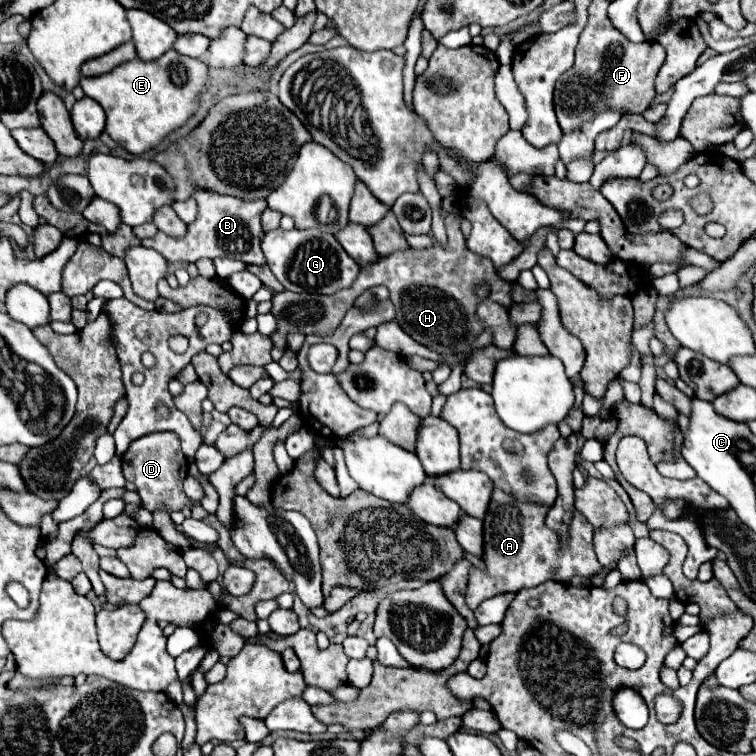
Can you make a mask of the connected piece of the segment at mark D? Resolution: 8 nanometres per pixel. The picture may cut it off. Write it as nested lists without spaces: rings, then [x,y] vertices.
[[[159,432],[147,434],[135,440],[129,450],[121,458],[123,462],[123,476],[127,482],[137,486],[137,494],[141,496],[145,508],[149,512],[155,510],[183,510],[185,506],[193,508],[195,502],[183,496],[183,480],[187,476],[187,458],[181,452],[181,440],[175,432]]]

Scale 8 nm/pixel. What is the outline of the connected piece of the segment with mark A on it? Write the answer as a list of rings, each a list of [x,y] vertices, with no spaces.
[[[493,490],[489,512],[483,520],[485,524],[485,556],[483,562],[487,570],[471,570],[467,586],[467,604],[477,608],[483,600],[501,594],[501,592],[519,592],[523,588],[533,588],[551,578],[565,582],[569,576],[579,574],[591,578],[595,574],[605,574],[607,568],[599,564],[593,550],[593,532],[591,524],[579,516],[577,510],[569,526],[569,542],[565,548],[559,548],[559,536],[545,526],[545,506],[517,502],[513,496],[503,490]]]

